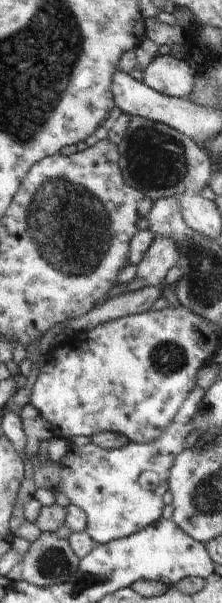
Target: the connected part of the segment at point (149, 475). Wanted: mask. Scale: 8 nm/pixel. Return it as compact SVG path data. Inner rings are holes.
M196 385L186 397L181 409L176 413L175 419L167 426L165 433L151 443L129 443L121 449L103 449L94 443L80 445L68 442L67 452L60 462L55 463L47 459L47 464L40 467L37 456L32 459L34 465L34 481L36 488L47 488L50 491L64 493L73 505L79 506L87 516L85 531L96 544L127 537L153 525L162 514L164 501L162 496L169 490L169 470L172 468L174 459L186 449L186 437L195 430L193 416L198 412L200 403L206 391Z

